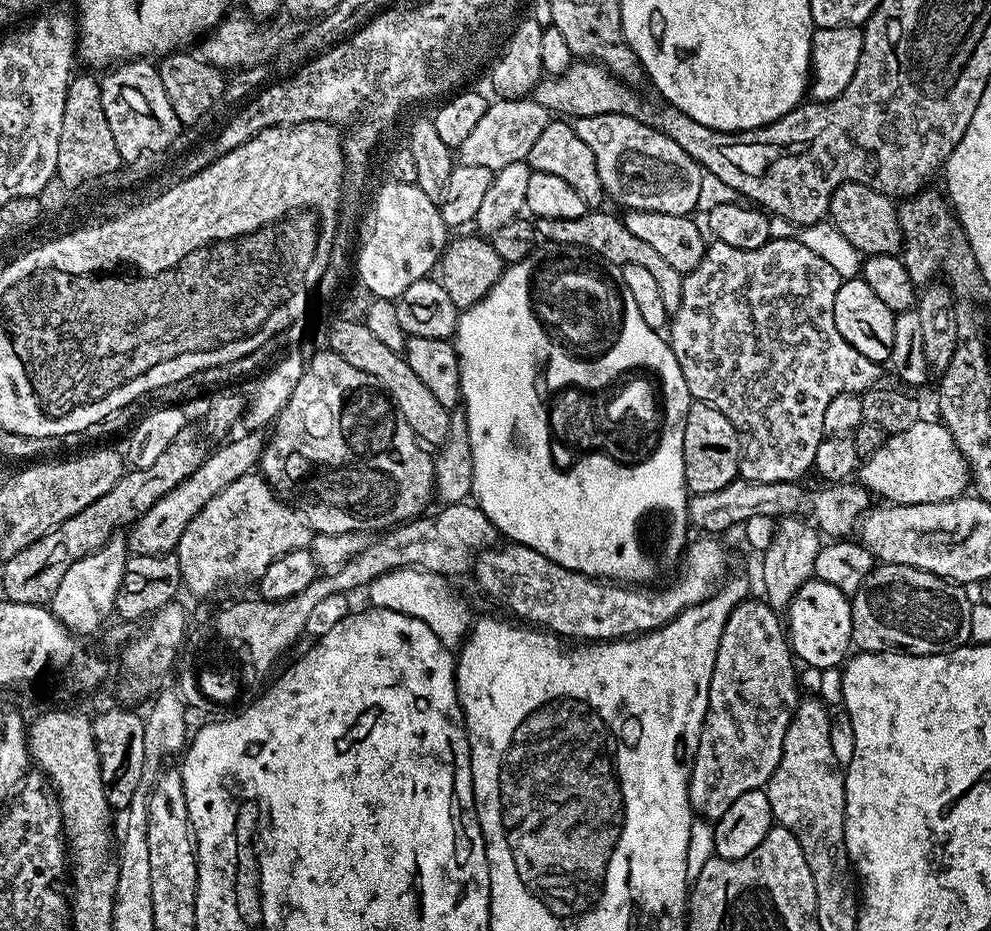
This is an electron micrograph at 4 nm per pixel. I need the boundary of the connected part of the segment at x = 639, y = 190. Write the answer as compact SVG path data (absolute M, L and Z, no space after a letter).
M598 114L597 116L575 117L574 127L578 138L594 150L594 158L598 166L598 178L604 187L605 197L609 201L621 204L624 210L652 211L658 214L687 216L695 213L696 203L700 200L700 191L704 188L705 173L699 164L678 146L666 134L656 128L646 126L629 116L622 114Z

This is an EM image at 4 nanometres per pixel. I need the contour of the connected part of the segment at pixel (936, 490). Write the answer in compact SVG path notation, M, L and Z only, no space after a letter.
M921 418L914 422L908 430L896 435L889 435L885 439L882 450L867 457L859 465L858 482L867 488L873 497L881 496L884 502L898 504L937 504L947 500L957 500L965 495L970 488L970 469L964 460L964 455L958 450L954 438L948 433L948 427L935 419Z

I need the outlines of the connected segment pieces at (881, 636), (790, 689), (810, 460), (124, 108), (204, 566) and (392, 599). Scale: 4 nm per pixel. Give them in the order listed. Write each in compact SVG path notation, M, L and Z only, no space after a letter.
M877 563L862 586L851 597L852 644L862 652L907 652L909 656L932 656L936 652L953 652L972 640L970 610L973 601L961 585L935 576L921 568Z
M741 599L726 620L726 626L720 629L720 645L714 662L714 674L710 678L704 725L688 779L688 801L697 817L709 822L720 820L722 814L730 810L732 803L742 798L742 794L761 791L774 770L778 770L786 742L786 730L790 722L797 719L802 701L800 684L796 681L796 668L798 664L781 613L763 599Z
M795 238L788 240L769 239L767 244L758 246L754 250L738 250L734 246L726 246L726 242L713 239L707 245L704 256L697 268L683 277L680 285L680 305L678 310L671 313L670 327L666 332L666 339L672 345L674 358L678 358L678 366L682 366L682 378L686 378L689 397L693 401L714 406L734 426L740 439L740 476L750 482L796 482L807 472L813 471L815 454L819 444L825 440L823 428L826 408L839 395L861 394L873 389L882 371L881 365L873 360L867 360L866 354L858 354L842 334L838 334L838 326L834 322L834 298L841 286L838 270L826 262L826 258L818 258L814 250L802 246Z
M144 58L121 62L103 73L100 88L106 120L124 162L139 161L147 152L164 152L179 138L182 125L155 63Z
M260 474L238 477L206 505L182 534L174 554L180 559L180 578L185 589L196 596L216 596L220 588L255 585L282 554L295 548L308 548L314 535L312 527L291 503L283 504L271 484Z
M395 568L384 575L372 580L368 587L370 604L375 608L392 609L395 612L406 613L406 615L418 618L433 630L435 636L444 646L450 650L459 649L471 629L472 618L468 616L468 608L464 601L460 600L449 588L447 577L440 576L436 572L426 572L418 568Z

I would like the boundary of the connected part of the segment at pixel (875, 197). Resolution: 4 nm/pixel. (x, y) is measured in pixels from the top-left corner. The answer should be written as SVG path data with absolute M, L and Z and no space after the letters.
M846 183L838 186L828 207L827 219L860 251L861 257L895 256L904 247L900 215L893 197L884 196L865 184Z

